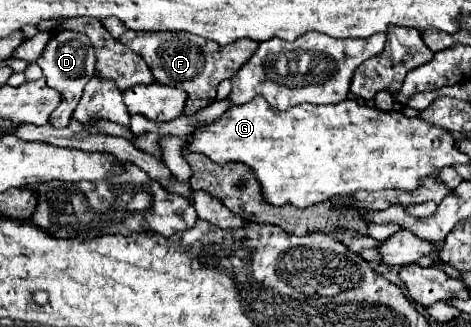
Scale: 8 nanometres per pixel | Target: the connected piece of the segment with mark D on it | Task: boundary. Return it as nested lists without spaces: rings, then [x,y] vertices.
[[[60,32],[60,34],[56,34],[56,38],[52,38],[46,44],[46,48],[40,54],[40,58],[36,60],[36,64],[44,70],[46,84],[62,94],[60,106],[50,114],[50,124],[54,128],[66,128],[68,122],[72,120],[72,114],[74,114],[74,110],[78,106],[78,100],[82,96],[82,90],[84,90],[86,82],[94,76],[94,64],[96,64],[94,46],[92,46],[92,42],[90,42],[90,38],[86,34]]]

